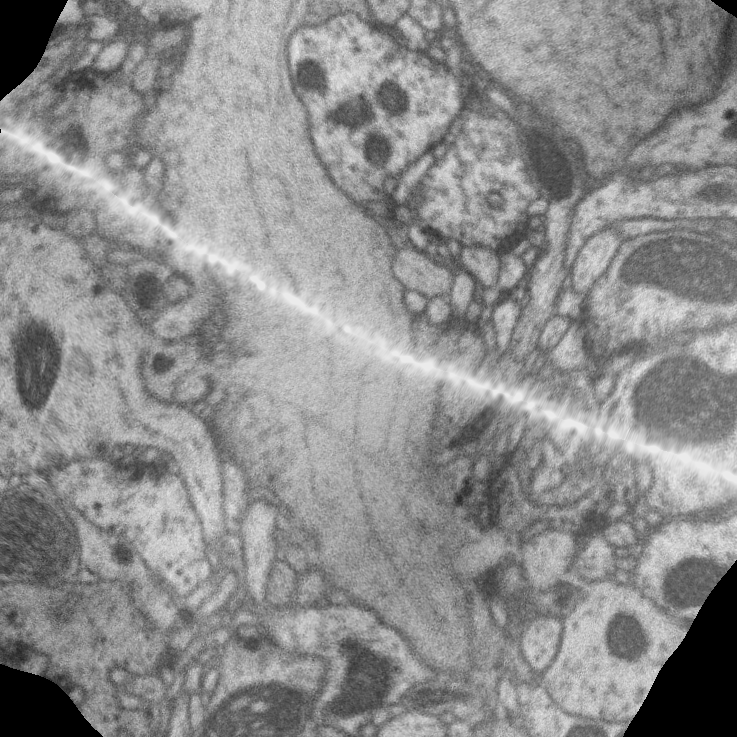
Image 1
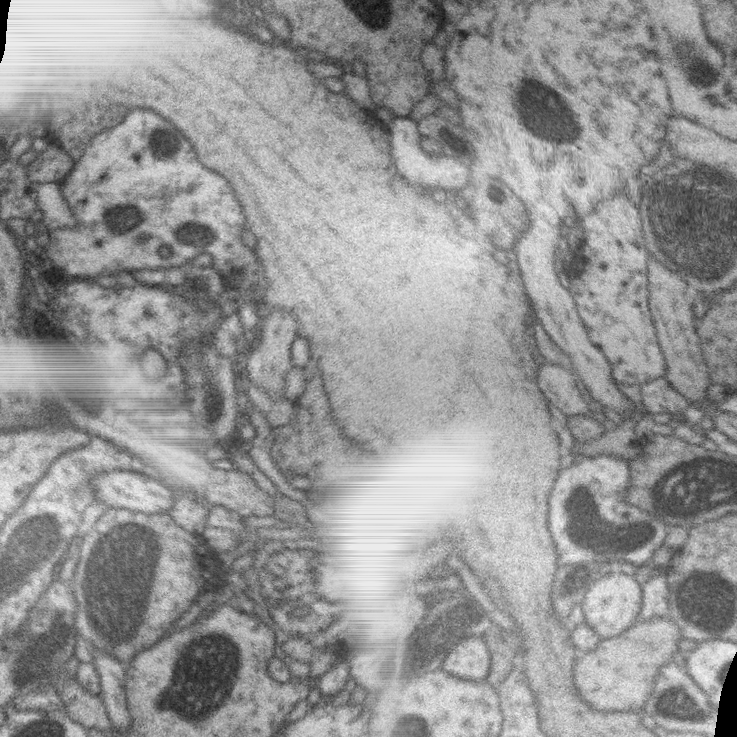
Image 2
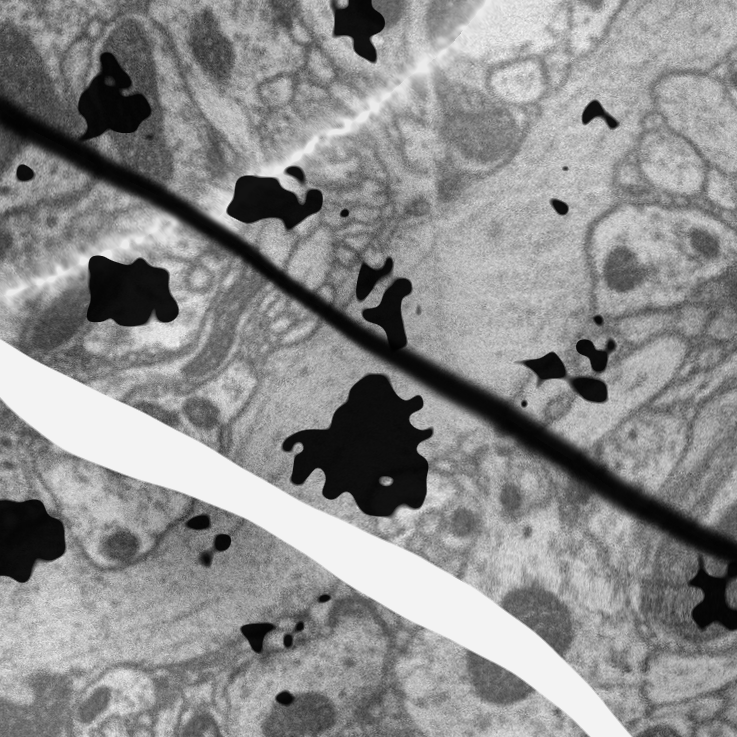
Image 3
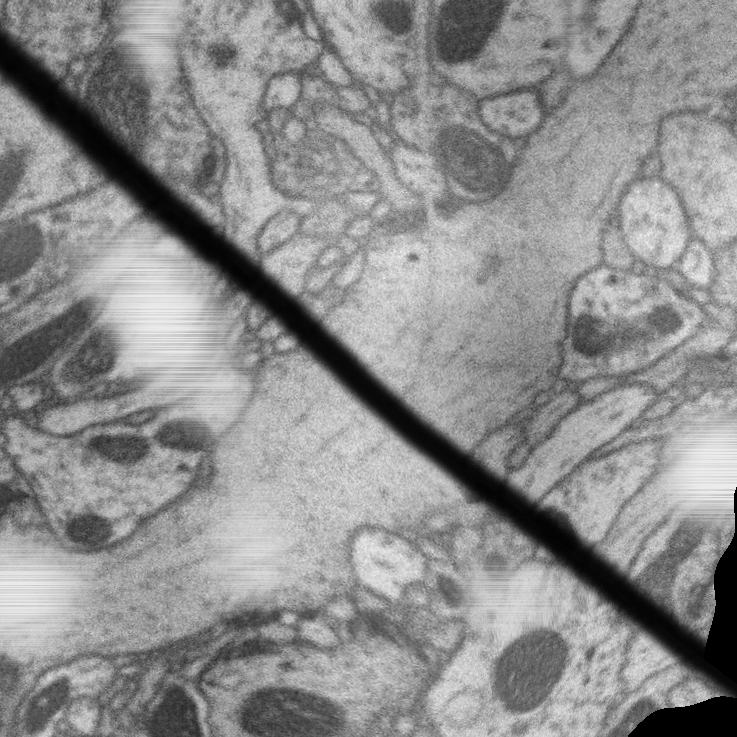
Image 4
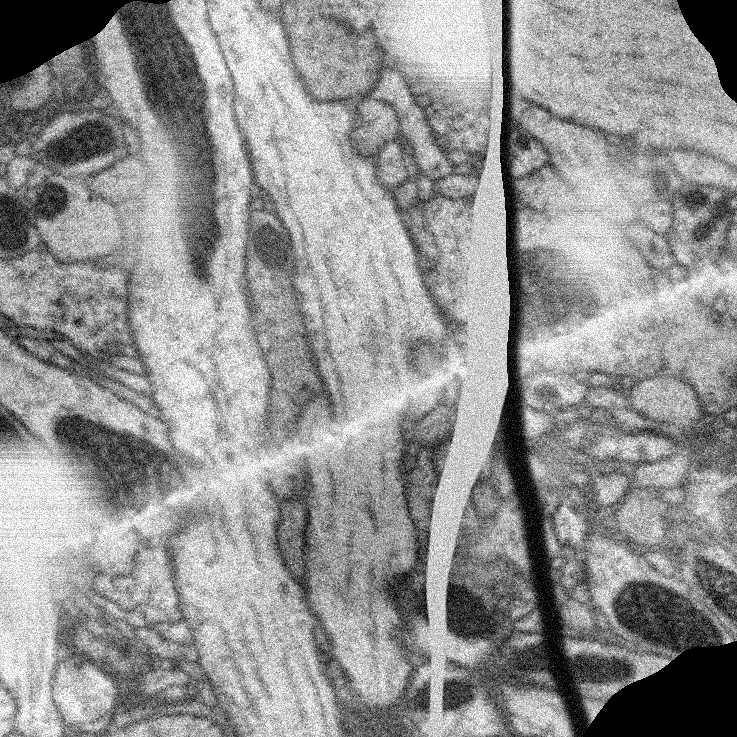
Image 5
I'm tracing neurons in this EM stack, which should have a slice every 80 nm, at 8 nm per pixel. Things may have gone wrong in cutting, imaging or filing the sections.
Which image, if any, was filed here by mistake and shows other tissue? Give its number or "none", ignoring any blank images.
5

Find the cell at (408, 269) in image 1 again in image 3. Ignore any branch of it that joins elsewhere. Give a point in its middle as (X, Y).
(309, 266)

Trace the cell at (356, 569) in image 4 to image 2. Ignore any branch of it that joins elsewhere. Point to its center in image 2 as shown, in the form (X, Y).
(416, 166)

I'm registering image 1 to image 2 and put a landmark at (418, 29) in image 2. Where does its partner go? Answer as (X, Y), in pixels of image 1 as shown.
(75, 191)

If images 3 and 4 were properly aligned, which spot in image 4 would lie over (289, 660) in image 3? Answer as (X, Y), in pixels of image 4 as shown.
(286, 655)

